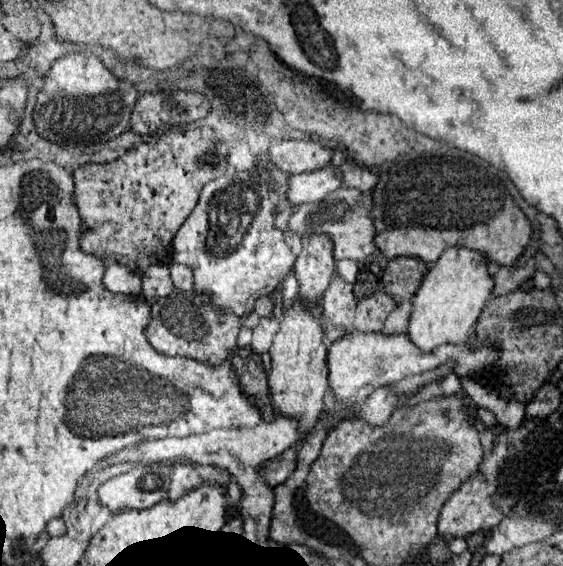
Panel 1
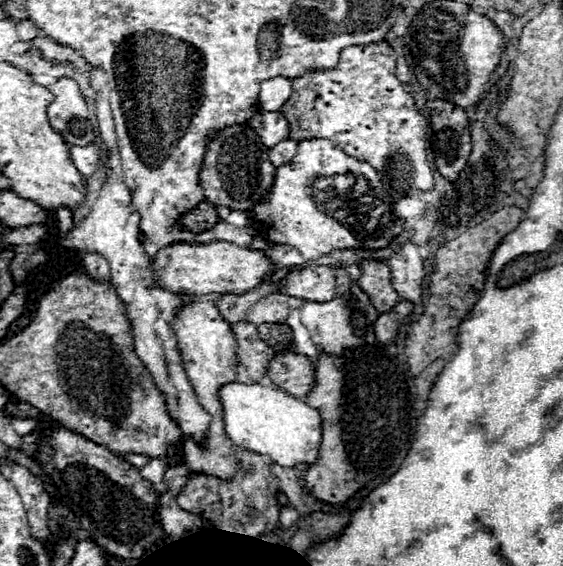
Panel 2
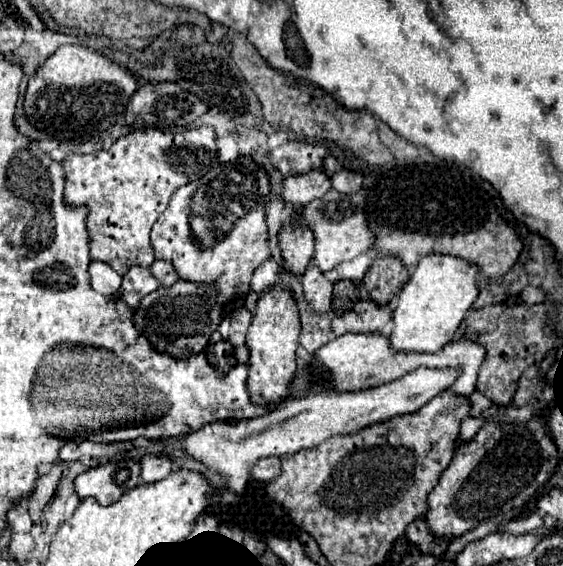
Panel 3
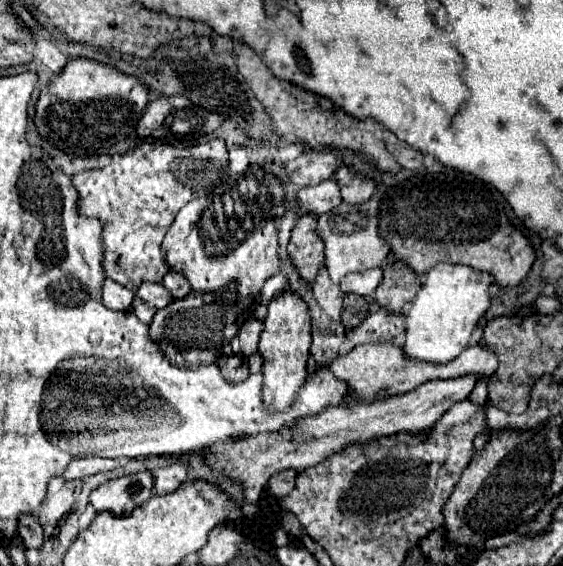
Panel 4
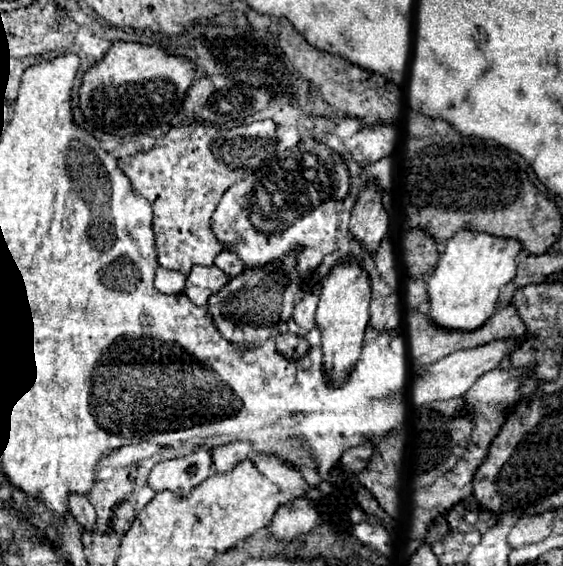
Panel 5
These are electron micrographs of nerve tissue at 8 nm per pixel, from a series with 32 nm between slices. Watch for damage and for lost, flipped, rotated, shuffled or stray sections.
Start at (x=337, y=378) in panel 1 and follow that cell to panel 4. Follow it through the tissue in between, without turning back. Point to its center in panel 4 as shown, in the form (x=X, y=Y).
(x=373, y=368)

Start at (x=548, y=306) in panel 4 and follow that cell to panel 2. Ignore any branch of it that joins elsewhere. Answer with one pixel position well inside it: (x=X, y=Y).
(x=288, y=518)

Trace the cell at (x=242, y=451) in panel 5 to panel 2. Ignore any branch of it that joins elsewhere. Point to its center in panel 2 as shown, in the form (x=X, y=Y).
(x=85, y=159)

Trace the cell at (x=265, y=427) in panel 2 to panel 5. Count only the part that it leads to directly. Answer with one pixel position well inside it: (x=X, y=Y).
(x=464, y=292)

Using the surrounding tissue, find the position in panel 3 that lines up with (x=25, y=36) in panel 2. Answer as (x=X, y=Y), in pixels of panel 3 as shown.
(x=26, y=522)

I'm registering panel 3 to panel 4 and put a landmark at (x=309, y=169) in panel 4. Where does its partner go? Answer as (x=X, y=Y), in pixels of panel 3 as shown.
(x=301, y=155)

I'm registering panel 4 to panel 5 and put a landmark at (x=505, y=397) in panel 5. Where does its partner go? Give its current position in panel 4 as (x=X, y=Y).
(x=478, y=427)

